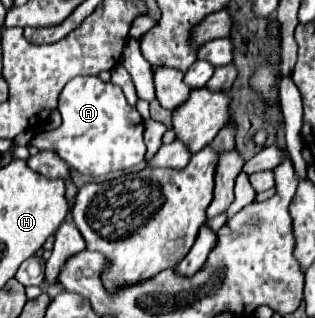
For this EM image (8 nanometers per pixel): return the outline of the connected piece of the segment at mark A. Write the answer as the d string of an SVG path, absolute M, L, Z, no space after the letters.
M77 76L71 82L67 82L67 86L63 88L61 96L59 96L59 110L63 116L63 124L53 130L53 132L45 132L41 136L37 136L37 148L49 148L49 150L57 150L57 154L77 172L85 174L85 176L103 176L103 182L113 180L125 174L134 174L146 168L147 163L147 146L143 142L143 118L137 112L135 106L131 106L121 90L121 86L113 84L113 82L103 82L97 76Z

